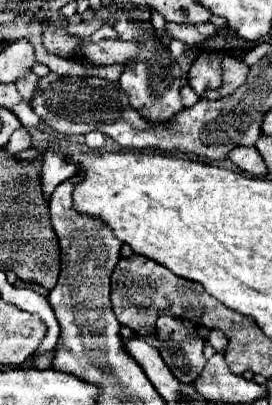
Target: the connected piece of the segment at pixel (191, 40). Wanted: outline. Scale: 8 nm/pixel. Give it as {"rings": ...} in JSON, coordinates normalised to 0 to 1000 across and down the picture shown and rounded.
{"rings":[[[610,54],[603,74],[566,74],[574,99],[588,104],[588,114],[618,119],[632,99],[662,99],[684,114],[706,109],[735,109],[765,94],[779,94],[787,84],[816,79],[824,69],[787,64],[779,54],[750,54],[750,59],[647,59],[647,54]]]}

